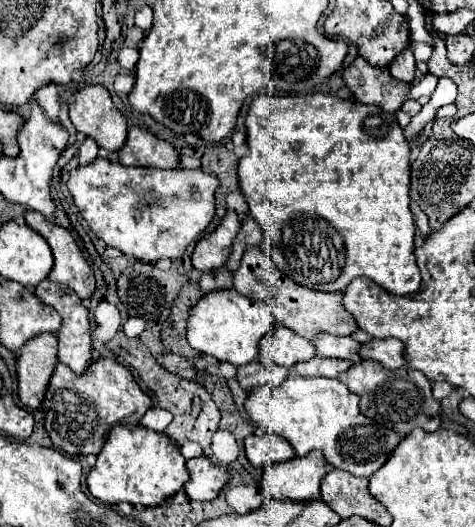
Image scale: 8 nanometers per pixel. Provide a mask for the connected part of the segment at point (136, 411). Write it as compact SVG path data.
M94 359L84 375L76 375L64 363L58 363L42 401L44 429L54 447L68 455L98 455L114 425L138 425L150 405L150 397L138 387L132 373L114 359Z

